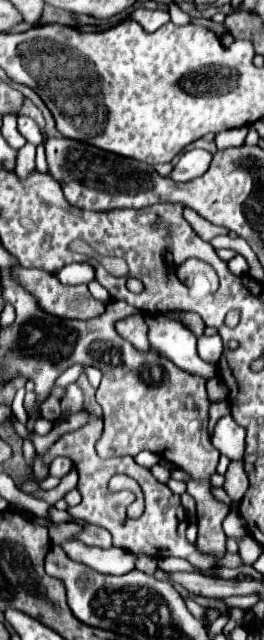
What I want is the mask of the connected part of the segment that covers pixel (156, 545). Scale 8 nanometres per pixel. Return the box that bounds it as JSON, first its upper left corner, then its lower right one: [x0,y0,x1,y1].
[33,416,243,570]

